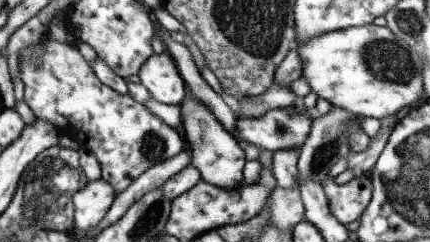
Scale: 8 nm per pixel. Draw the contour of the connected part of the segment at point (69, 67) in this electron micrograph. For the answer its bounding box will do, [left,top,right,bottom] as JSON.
[17,38,185,196]

